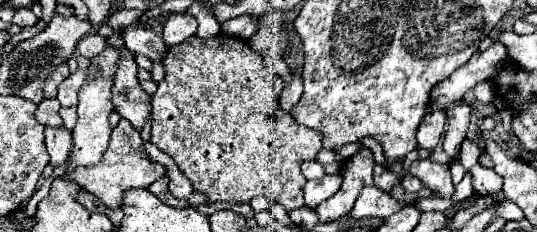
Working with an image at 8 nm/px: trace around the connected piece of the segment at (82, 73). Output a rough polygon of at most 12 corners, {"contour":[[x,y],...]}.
{"contour":[[79,68],[59,84],[61,106],[75,106],[87,68]]}

